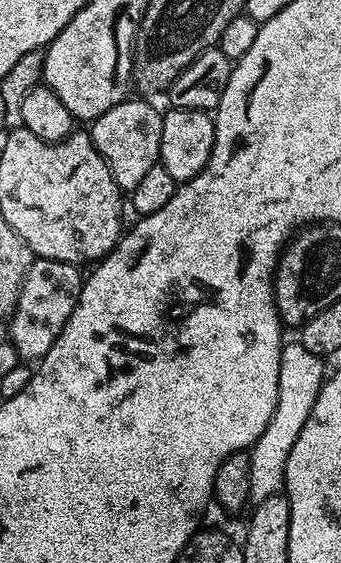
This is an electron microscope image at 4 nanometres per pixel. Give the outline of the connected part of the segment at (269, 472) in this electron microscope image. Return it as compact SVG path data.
M302 343L284 344L277 379L277 407L273 411L273 419L269 419L269 427L261 431L261 435L249 450L252 502L258 503L280 496L284 488L285 463L289 463L289 451L293 451L293 443L297 443L297 435L301 435L301 427L305 427L305 419L309 419L309 411L313 411L313 403L325 380L323 365L324 358L313 355L313 351L305 351Z

